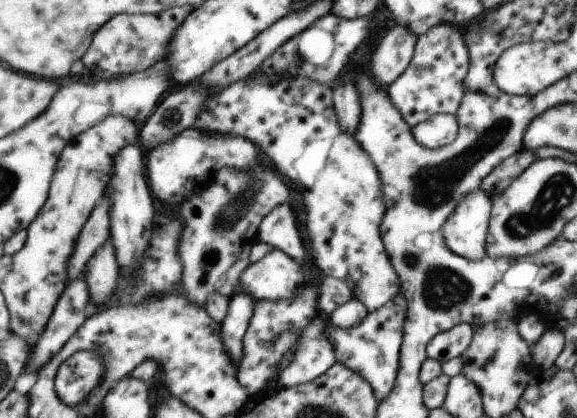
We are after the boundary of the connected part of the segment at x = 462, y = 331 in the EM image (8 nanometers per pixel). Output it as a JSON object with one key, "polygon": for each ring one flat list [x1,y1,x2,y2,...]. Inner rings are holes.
{"polygon":[[455,325,453,329,439,333,433,337,427,345,427,357,447,363,451,359,459,359,465,349,469,349,469,343,473,339,473,327,471,325]]}

